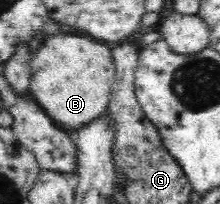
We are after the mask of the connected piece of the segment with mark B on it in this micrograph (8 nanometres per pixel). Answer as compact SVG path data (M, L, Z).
M56 35L46 39L29 61L31 80L28 91L40 109L61 130L79 131L100 118L108 107L115 78L112 49L106 43L80 35Z

